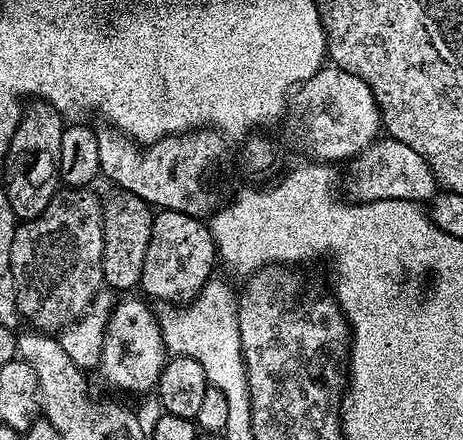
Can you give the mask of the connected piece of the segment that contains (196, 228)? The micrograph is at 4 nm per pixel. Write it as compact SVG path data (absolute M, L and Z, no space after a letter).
M160 210L153 217L150 244L142 266L139 289L168 302L171 298L195 295L207 284L218 266L218 251L212 231L199 217L177 210Z

